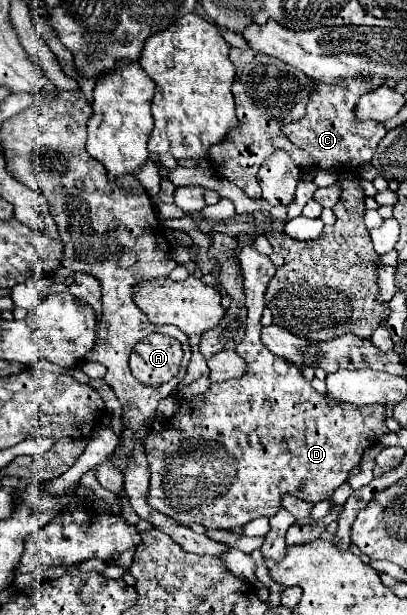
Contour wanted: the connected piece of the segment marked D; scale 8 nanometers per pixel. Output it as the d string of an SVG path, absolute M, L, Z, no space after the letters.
M241 245L237 259L245 279L247 329L235 351L239 357L247 359L247 373L235 381L211 383L203 395L181 401L177 413L165 421L165 429L161 433L151 431L151 437L147 437L147 463L151 473L147 501L151 501L151 507L159 513L181 523L197 523L205 529L223 529L241 535L249 521L261 515L275 515L281 507L283 493L291 493L309 503L331 499L333 491L347 481L349 471L359 465L365 449L375 445L379 437L389 431L385 425L385 405L359 409L331 401L317 393L295 365L263 347L259 339L261 313L265 307L263 295L277 267L267 255L259 253L255 245Z

